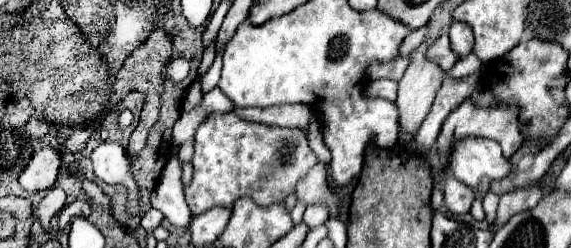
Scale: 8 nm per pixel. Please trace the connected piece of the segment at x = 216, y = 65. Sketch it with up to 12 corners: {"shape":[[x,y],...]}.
{"shape":[[217,53],[212,68],[200,80],[202,92],[212,90],[221,77],[222,54]]}

